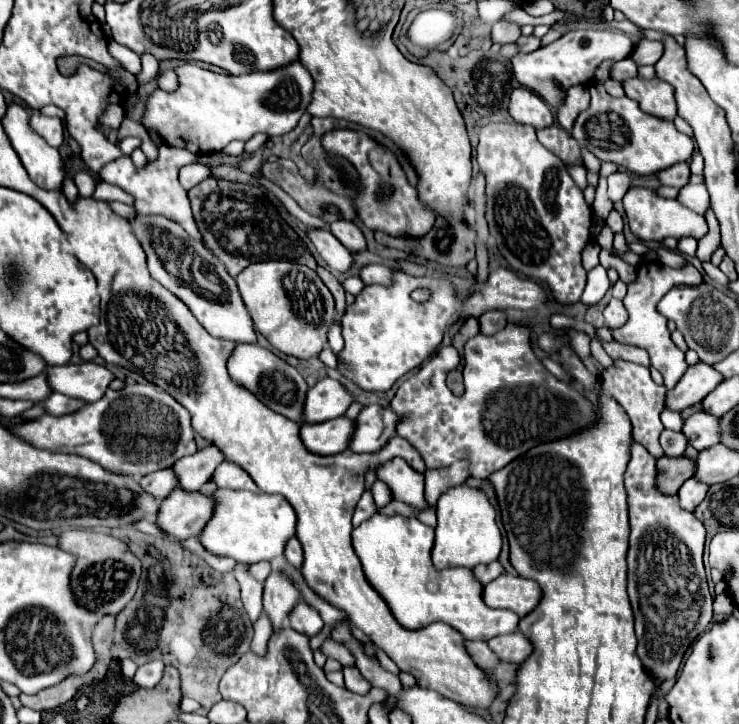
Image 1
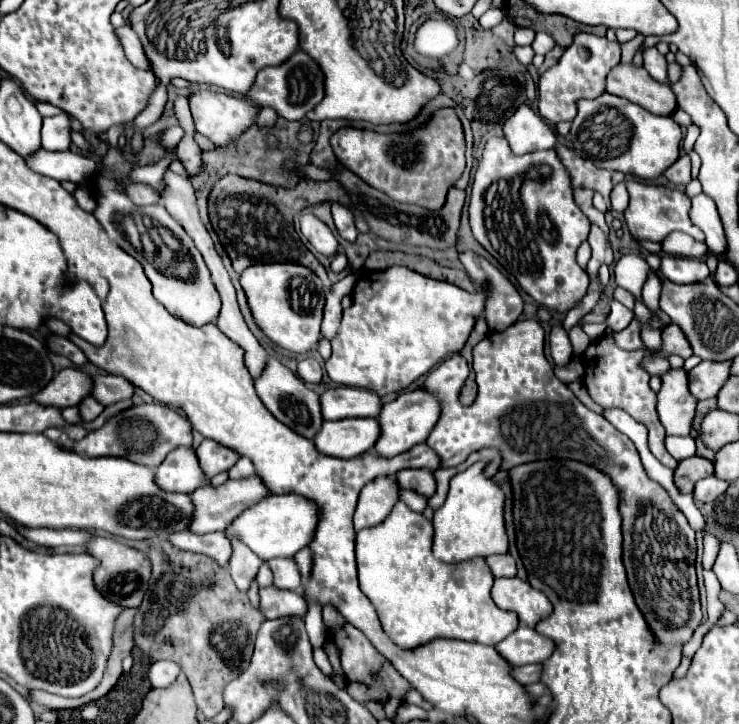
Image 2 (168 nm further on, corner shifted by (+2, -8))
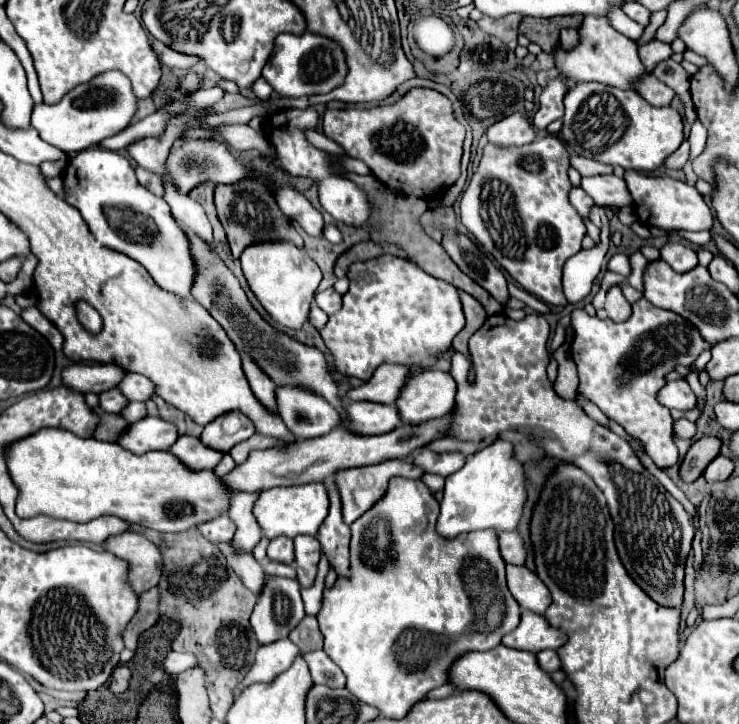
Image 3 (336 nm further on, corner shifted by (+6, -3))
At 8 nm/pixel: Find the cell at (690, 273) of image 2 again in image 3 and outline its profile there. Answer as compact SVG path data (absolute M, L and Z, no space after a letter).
M669 241L659 251L661 251L661 259L665 259L677 273L685 273L697 265L695 251L685 243Z

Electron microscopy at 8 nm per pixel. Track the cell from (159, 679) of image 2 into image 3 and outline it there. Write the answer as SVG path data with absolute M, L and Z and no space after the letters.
M171 651L163 663L165 671L171 673L171 675L177 675L185 669L191 669L191 667L197 667L197 657L193 653L177 653L177 651Z

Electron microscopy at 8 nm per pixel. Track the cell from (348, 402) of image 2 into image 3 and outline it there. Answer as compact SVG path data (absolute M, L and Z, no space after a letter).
M385 363L377 367L375 375L365 385L361 385L359 389L351 389L347 397L353 401L375 401L393 405L395 399L399 399L409 373L411 373L409 365Z

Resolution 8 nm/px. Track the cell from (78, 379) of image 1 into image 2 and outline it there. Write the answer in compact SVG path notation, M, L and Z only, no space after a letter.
M95 374L91 376L91 398L95 398L99 404L107 406L123 398L133 396L133 384L121 376L113 374Z

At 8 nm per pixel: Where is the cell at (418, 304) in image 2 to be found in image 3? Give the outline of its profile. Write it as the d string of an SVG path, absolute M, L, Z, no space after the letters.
M381 255L367 261L357 261L349 265L347 271L349 291L343 295L343 307L329 317L321 329L321 337L329 351L333 353L335 367L351 377L367 381L373 371L383 363L401 363L401 365L419 365L421 369L437 363L437 355L443 355L453 337L463 329L465 317L457 289L451 283L445 283L437 277L431 277L413 263L407 263L395 255Z

